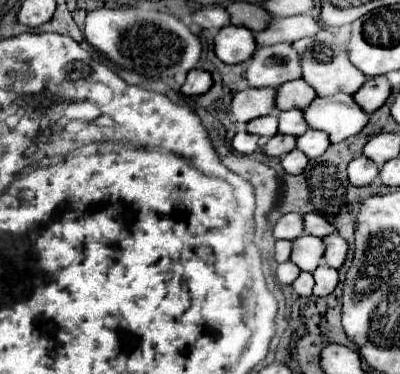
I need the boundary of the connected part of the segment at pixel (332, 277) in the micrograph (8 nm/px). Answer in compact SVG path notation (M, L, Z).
M321 264L321 266L313 272L313 276L315 276L313 296L317 296L317 298L333 294L333 290L335 290L337 284L339 284L339 274L337 274L337 270L335 270L335 268L329 268L329 266L325 266L325 264Z

